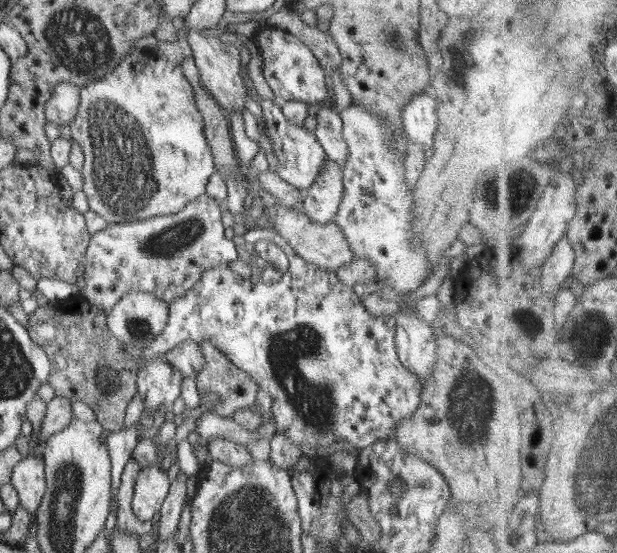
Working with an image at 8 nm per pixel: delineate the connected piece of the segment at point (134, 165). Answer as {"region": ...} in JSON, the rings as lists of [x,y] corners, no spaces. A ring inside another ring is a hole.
{"region":[[[190,20],[185,25],[181,22],[179,27],[177,41],[158,42],[155,49],[144,51],[138,70],[137,60],[130,58],[130,68],[122,68],[122,96],[120,62],[108,76],[80,88],[81,103],[69,123],[72,142],[76,141],[84,153],[81,177],[90,211],[102,216],[108,224],[177,214],[205,193],[209,179],[216,174],[195,92],[181,67],[185,56],[193,54],[187,41]]]}

